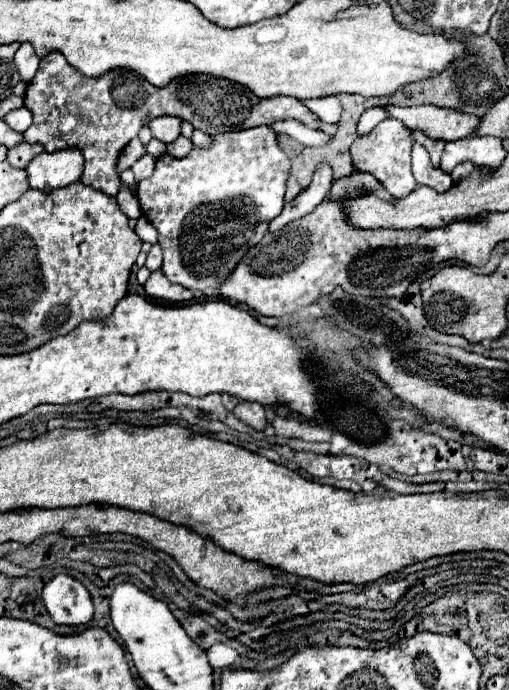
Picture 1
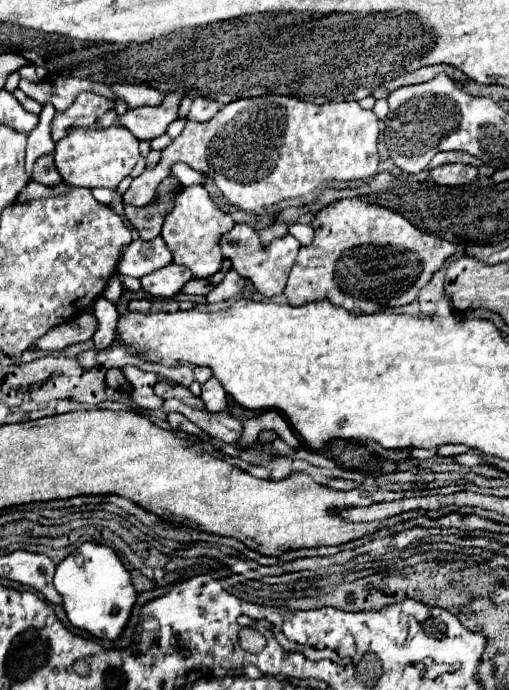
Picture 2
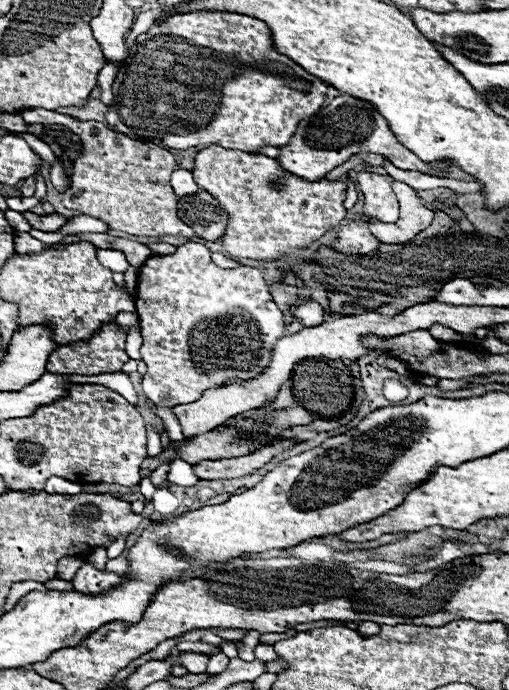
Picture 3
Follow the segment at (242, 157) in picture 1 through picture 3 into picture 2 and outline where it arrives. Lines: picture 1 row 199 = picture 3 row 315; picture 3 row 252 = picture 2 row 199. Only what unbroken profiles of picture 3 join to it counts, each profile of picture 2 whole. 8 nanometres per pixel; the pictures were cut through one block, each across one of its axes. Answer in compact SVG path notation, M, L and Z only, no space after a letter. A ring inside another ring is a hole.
M182 186L174 196L174 206L164 218L162 238L170 248L174 262L190 268L194 278L210 278L222 268L220 238L234 228L232 216L216 208L204 186Z

